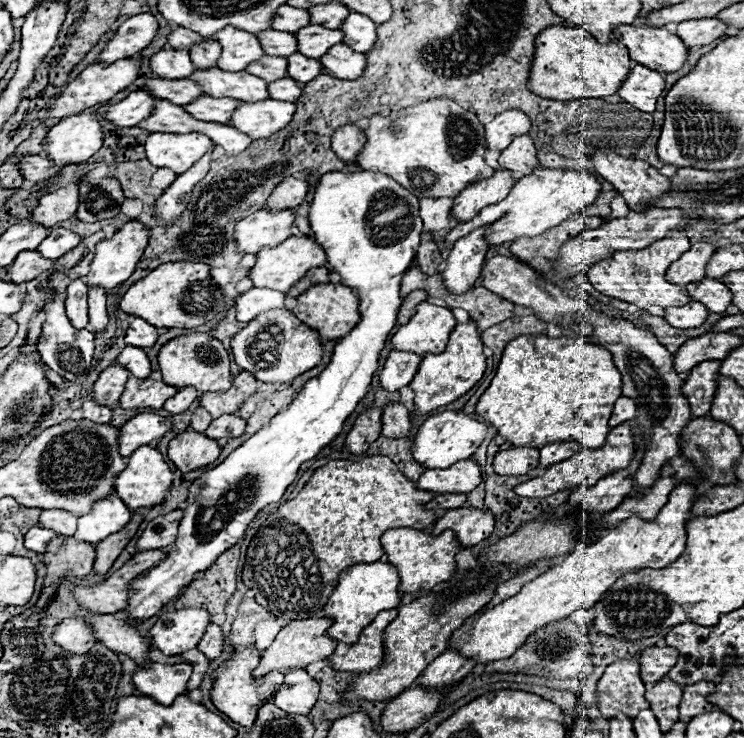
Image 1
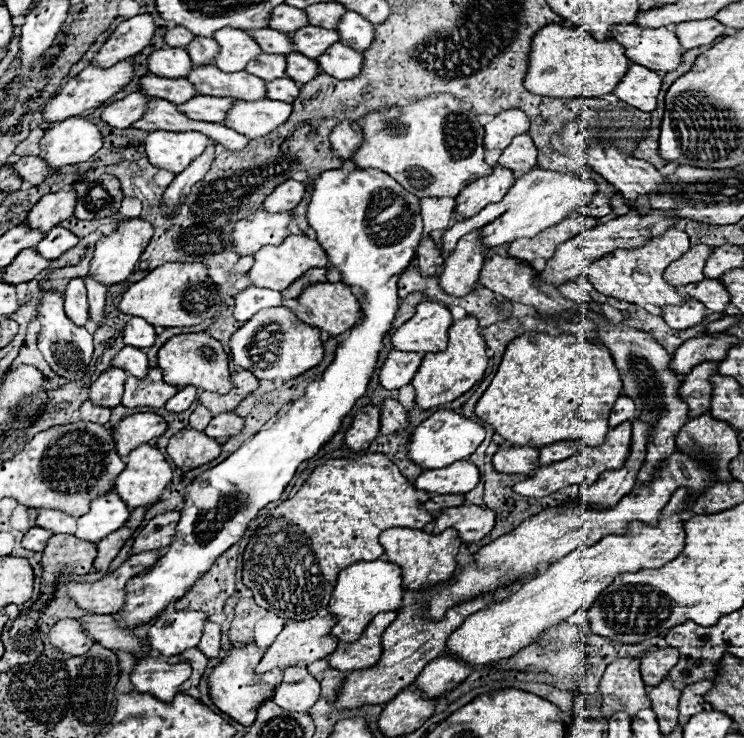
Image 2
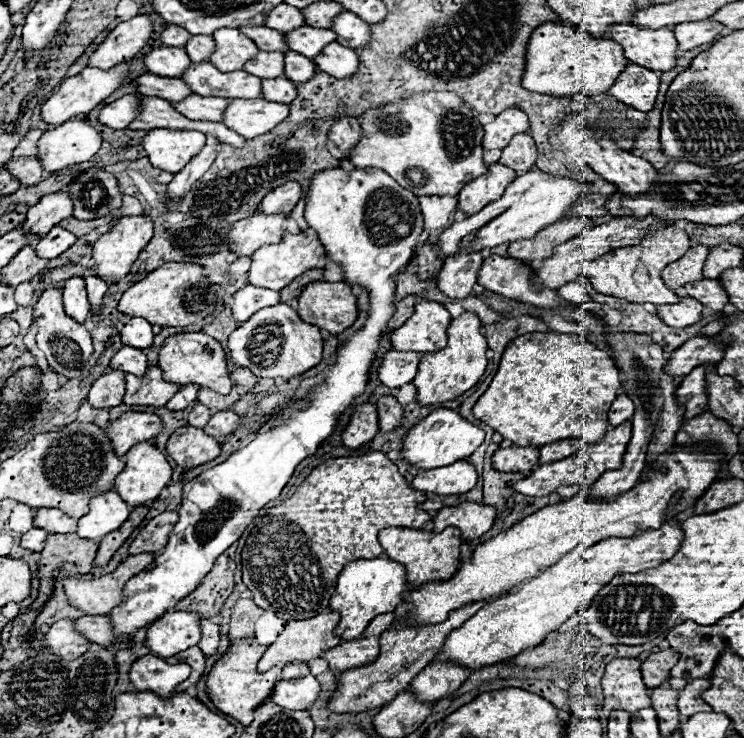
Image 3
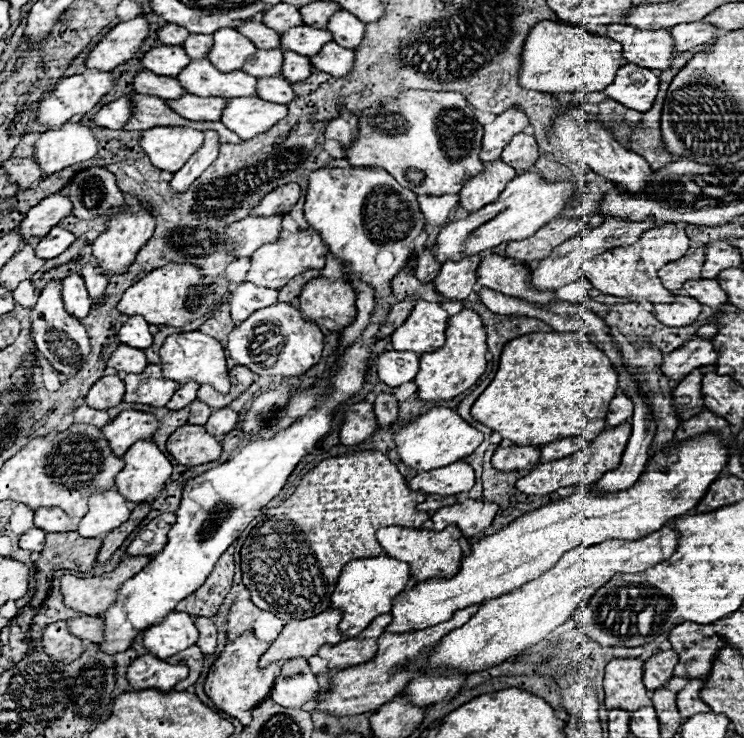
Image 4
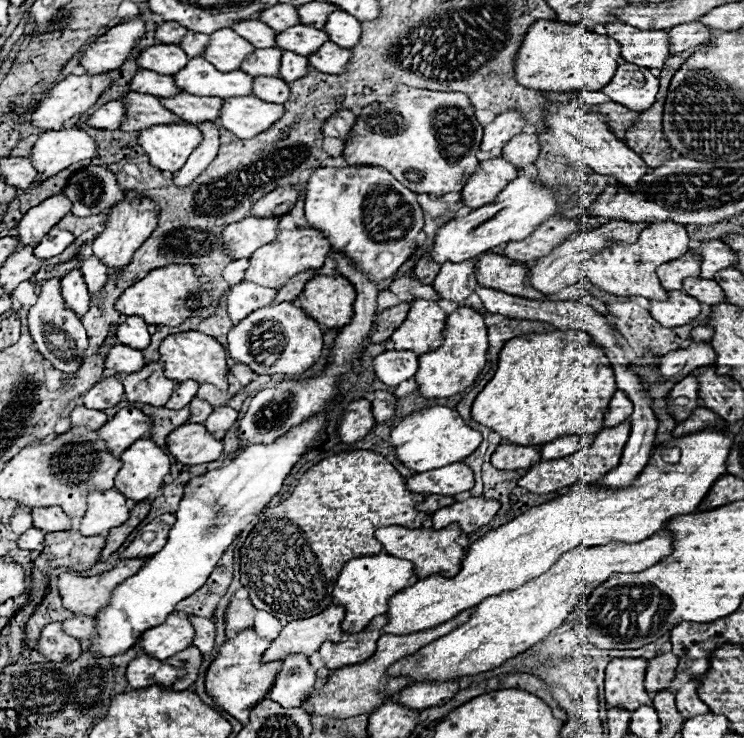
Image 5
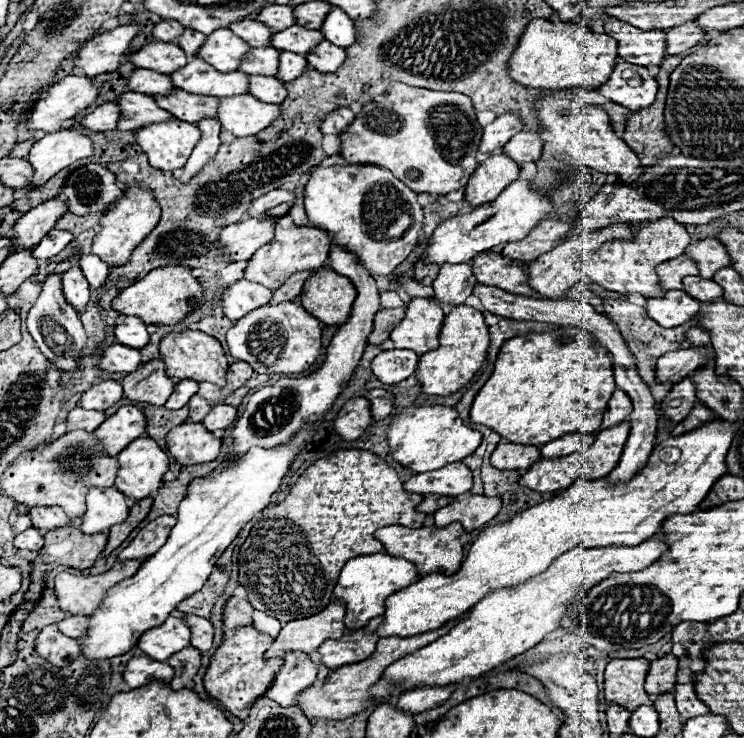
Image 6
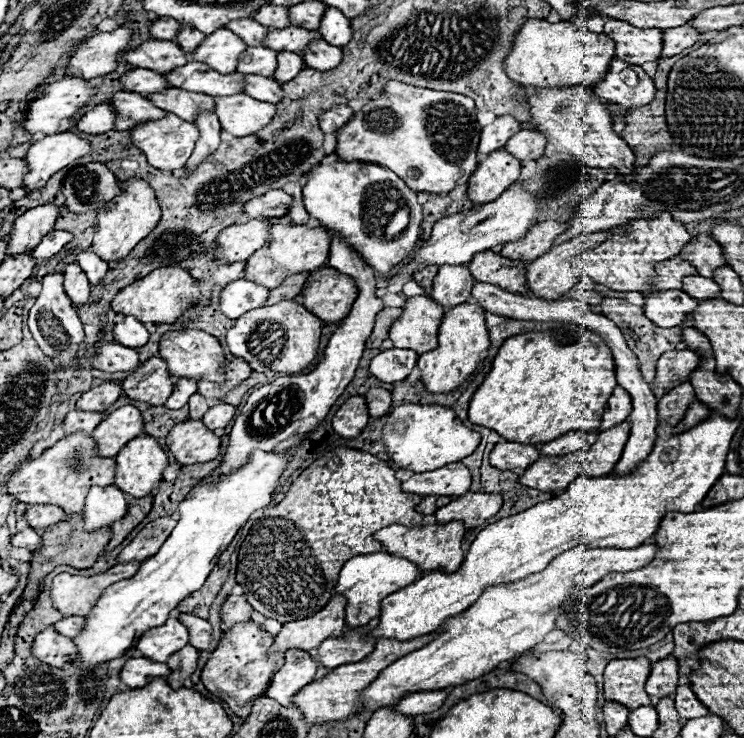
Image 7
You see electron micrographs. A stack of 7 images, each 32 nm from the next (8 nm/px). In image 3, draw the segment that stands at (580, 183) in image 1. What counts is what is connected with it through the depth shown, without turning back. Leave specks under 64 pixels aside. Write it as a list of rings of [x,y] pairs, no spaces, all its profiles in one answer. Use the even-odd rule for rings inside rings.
[[[530,170],[508,184],[504,192],[508,200],[508,210],[504,210],[500,216],[496,216],[494,220],[490,220],[488,224],[484,224],[474,232],[470,250],[484,250],[484,248],[494,248],[506,242],[532,238],[536,232],[546,228],[554,220],[560,220],[564,212],[570,210],[586,194],[588,194],[588,184],[584,182],[570,180],[570,178],[552,178],[540,170]]]

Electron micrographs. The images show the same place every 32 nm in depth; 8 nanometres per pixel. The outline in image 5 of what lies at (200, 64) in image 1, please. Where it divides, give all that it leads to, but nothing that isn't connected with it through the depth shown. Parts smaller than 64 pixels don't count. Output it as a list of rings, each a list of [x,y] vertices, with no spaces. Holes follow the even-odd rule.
[[[186,32],[186,40],[182,40],[182,44],[180,44],[180,48],[190,56],[190,58],[198,58],[198,56],[202,56],[202,50],[204,50],[204,46],[208,44],[208,36],[202,36],[202,34],[198,34],[198,32]]]

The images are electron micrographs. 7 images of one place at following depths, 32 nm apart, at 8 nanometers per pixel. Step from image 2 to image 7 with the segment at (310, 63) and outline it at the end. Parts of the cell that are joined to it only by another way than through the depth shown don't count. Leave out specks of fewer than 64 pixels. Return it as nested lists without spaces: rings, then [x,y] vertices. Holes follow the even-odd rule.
[[[282,52],[278,54],[278,68],[274,70],[274,80],[278,82],[288,82],[292,80],[300,70],[304,68],[302,56],[294,52]]]

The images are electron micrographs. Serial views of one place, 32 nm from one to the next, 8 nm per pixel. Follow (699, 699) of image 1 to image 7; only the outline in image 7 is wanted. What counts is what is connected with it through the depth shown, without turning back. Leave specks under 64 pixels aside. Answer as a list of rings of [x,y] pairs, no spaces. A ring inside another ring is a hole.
[[[678,686],[678,688],[676,688],[674,704],[676,704],[678,714],[680,714],[684,720],[700,718],[700,716],[710,714],[708,708],[696,700],[696,696],[694,696],[694,692],[692,692],[690,686]]]

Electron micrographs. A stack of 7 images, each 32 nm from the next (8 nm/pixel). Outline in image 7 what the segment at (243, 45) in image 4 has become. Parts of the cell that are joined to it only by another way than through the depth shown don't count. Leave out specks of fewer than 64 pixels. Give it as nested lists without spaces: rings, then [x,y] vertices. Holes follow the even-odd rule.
[[[218,28],[218,32],[212,32],[202,40],[202,44],[190,52],[190,60],[204,62],[212,70],[220,74],[232,74],[236,72],[238,58],[246,50],[246,44],[234,36],[234,32],[226,28]]]

